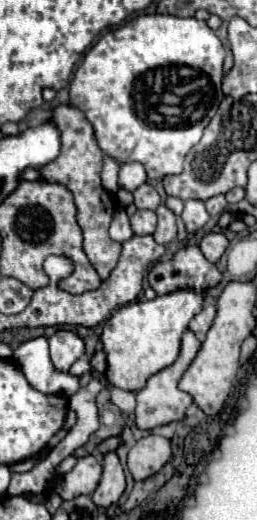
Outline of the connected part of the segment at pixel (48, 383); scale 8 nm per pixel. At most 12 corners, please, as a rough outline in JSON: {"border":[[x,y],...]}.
{"border":[[45,338],[21,344],[17,362],[43,394],[79,390],[79,378],[55,372]]}

